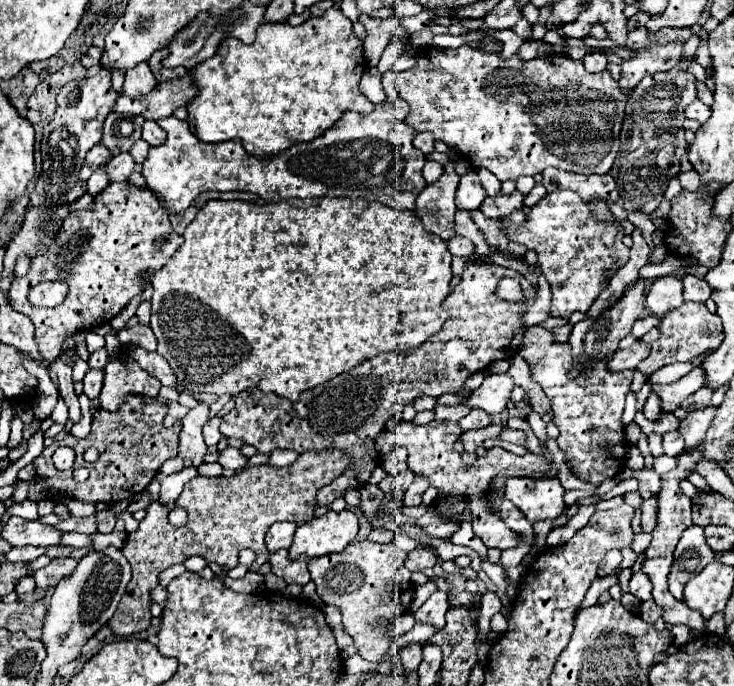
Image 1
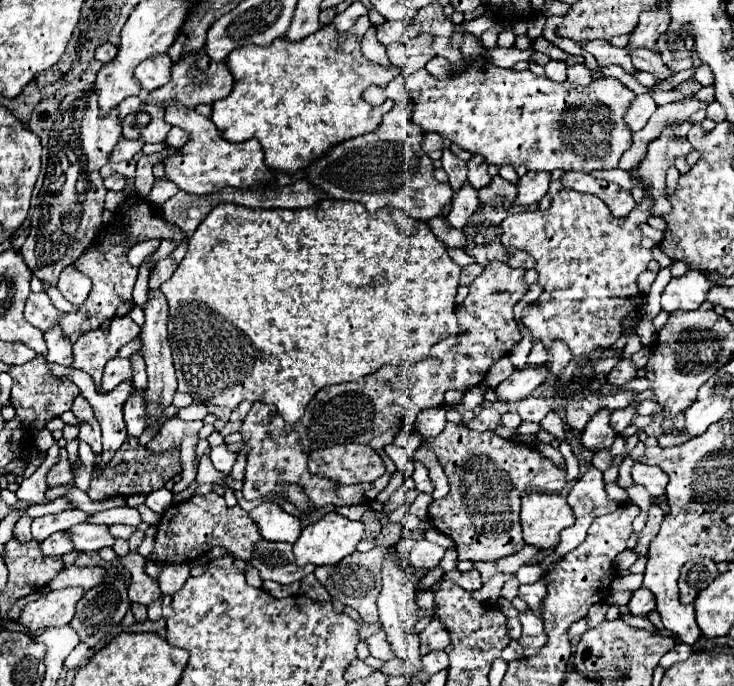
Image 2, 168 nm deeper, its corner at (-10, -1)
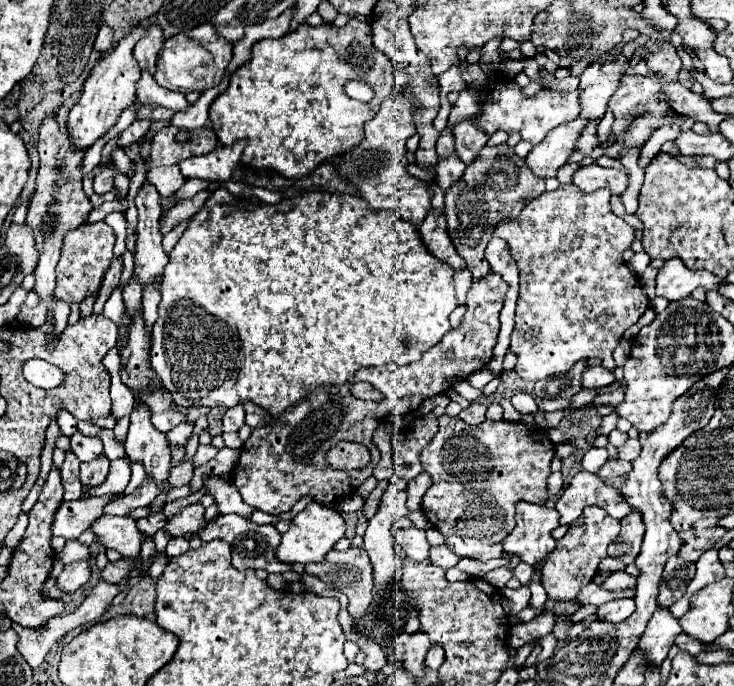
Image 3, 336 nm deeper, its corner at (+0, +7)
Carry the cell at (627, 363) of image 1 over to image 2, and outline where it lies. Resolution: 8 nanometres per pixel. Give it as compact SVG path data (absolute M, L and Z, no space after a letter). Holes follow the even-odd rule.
M623 358L609 374L607 374L607 382L615 384L615 386L623 386L627 382L631 382L637 376L637 366L631 358Z

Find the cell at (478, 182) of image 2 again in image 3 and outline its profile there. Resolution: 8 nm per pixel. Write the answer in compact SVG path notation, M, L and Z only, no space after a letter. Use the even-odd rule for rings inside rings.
M467 118L459 124L453 126L453 136L455 136L455 152L463 158L465 164L471 164L477 158L477 152L487 144L489 134L477 128L473 118Z

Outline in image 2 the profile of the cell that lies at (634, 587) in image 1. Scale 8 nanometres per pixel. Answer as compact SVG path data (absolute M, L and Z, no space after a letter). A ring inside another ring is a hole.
M639 588L639 590L633 592L633 598L631 598L631 602L627 606L629 606L633 616L647 614L647 612L651 612L655 608L655 596L651 594L649 588Z

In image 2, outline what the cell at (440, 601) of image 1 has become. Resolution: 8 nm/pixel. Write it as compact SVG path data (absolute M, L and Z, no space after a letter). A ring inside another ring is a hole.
M433 616L429 620L429 624L419 632L419 642L421 642L421 646L419 646L421 654L433 652L433 650L443 650L449 644L449 630L437 616Z

